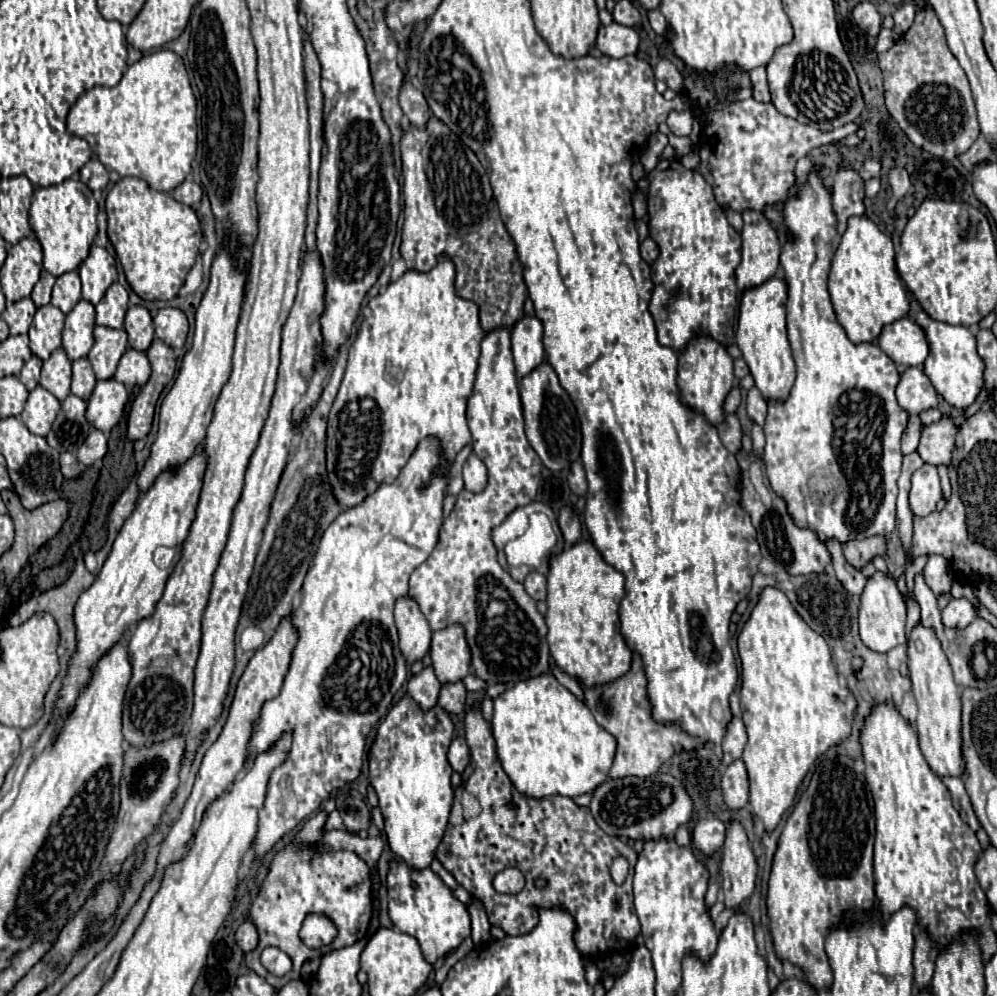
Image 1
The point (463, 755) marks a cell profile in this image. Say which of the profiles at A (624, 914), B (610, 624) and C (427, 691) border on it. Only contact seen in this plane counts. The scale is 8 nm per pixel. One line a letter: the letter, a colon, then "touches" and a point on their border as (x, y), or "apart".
A: touches (469, 749)
B: apart
C: apart

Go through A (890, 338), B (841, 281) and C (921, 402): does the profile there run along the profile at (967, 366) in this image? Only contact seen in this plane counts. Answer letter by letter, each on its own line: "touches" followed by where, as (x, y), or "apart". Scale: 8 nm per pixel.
A: touches (925, 337)
B: touches (909, 303)
C: touches (929, 381)

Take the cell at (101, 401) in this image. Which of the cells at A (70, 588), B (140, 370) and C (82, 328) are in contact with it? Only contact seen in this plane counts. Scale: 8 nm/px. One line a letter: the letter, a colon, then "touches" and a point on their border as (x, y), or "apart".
A: apart
B: touches (121, 382)
C: apart

